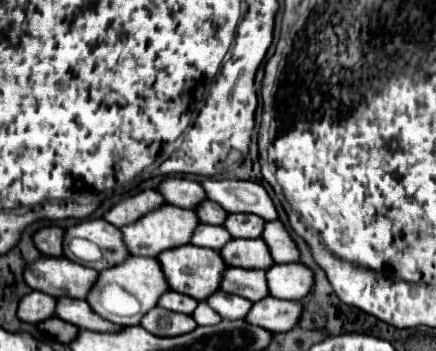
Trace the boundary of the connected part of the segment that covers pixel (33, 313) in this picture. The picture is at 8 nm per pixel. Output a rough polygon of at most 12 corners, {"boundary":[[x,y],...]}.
{"boundary":[[34,290],[20,300],[18,318],[38,324],[54,316],[54,298]]}

